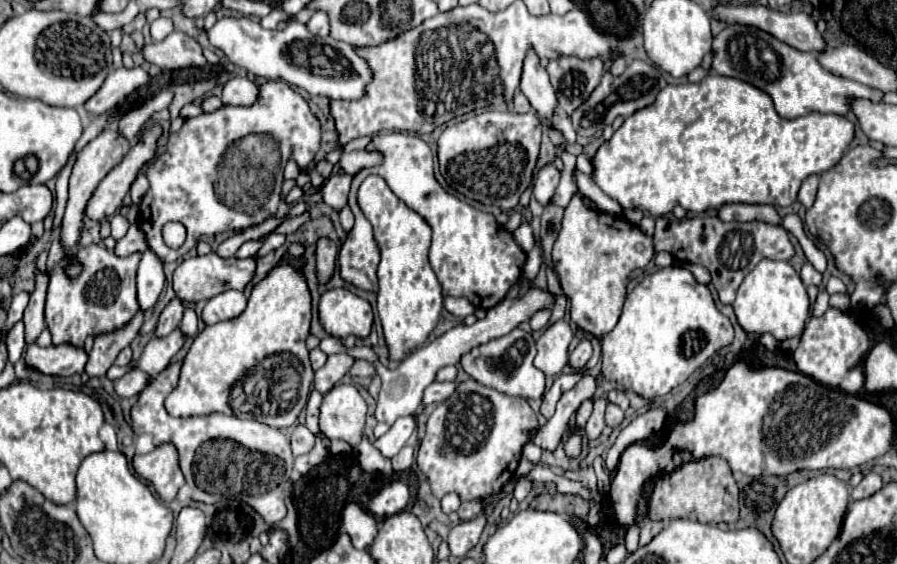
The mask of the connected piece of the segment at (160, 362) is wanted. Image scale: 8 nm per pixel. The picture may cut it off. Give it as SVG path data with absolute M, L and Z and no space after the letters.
M175 329L171 335L167 337L153 337L147 343L147 349L143 351L141 359L139 359L139 369L145 371L151 379L157 377L171 361L171 357L183 347L183 333L179 329Z

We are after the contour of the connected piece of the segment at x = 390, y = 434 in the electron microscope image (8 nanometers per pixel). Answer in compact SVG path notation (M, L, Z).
M413 415L401 417L399 421L395 421L391 425L391 429L383 437L379 437L373 442L373 446L379 449L385 457L393 457L405 445L405 441L413 433L413 429L415 429L415 417Z

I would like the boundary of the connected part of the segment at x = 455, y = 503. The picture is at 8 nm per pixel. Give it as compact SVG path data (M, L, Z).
M449 493L449 495L445 495L445 497L441 499L441 511L443 511L445 515L449 515L451 511L457 511L457 509L459 509L459 503L461 503L461 499L459 499L455 493Z

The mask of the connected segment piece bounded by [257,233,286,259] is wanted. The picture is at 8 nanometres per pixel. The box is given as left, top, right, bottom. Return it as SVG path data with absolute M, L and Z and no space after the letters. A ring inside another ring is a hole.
M272 233L270 234L267 239L264 241L262 247L257 252L257 258L262 258L270 251L273 251L279 247L281 247L286 240L286 236L280 233Z

